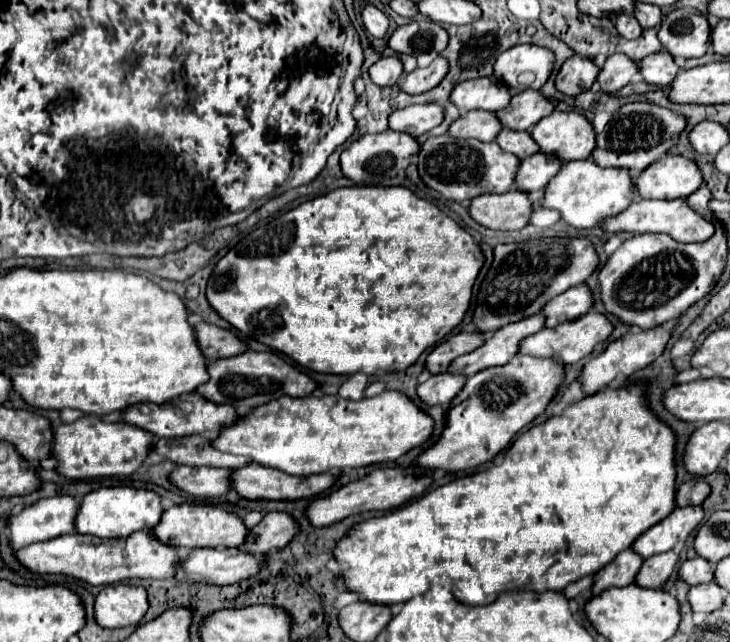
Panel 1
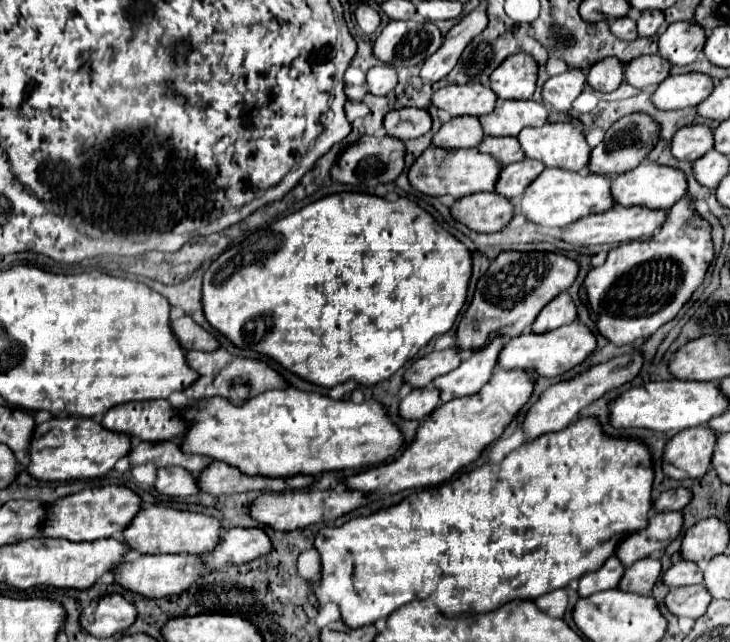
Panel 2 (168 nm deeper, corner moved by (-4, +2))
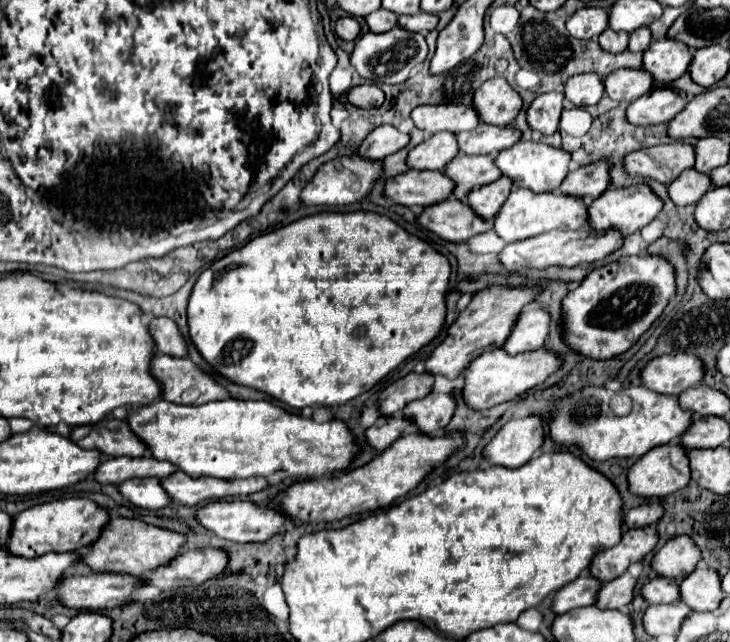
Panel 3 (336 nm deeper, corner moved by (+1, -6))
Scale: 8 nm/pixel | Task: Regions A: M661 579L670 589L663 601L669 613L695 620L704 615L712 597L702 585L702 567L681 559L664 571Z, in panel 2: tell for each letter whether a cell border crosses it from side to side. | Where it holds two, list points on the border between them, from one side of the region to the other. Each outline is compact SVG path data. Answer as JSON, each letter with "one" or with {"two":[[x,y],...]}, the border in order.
{"A":{"two":[[701,584],[677,586],[670,590]]}}

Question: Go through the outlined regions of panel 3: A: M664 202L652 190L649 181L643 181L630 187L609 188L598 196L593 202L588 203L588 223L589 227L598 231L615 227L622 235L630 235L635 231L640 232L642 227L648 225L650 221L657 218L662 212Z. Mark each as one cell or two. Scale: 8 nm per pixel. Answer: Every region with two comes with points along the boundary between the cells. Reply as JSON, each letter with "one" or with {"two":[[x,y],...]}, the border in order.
{"A":"one"}

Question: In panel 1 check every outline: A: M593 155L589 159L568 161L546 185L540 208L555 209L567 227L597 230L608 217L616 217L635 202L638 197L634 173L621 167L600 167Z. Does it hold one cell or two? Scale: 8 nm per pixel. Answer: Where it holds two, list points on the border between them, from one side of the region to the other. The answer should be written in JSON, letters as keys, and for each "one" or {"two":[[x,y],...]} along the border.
{"A":"one"}

